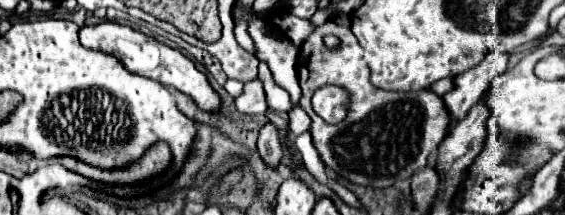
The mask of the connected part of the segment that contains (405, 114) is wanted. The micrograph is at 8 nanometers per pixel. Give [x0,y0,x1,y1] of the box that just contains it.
[298,20,452,188]

